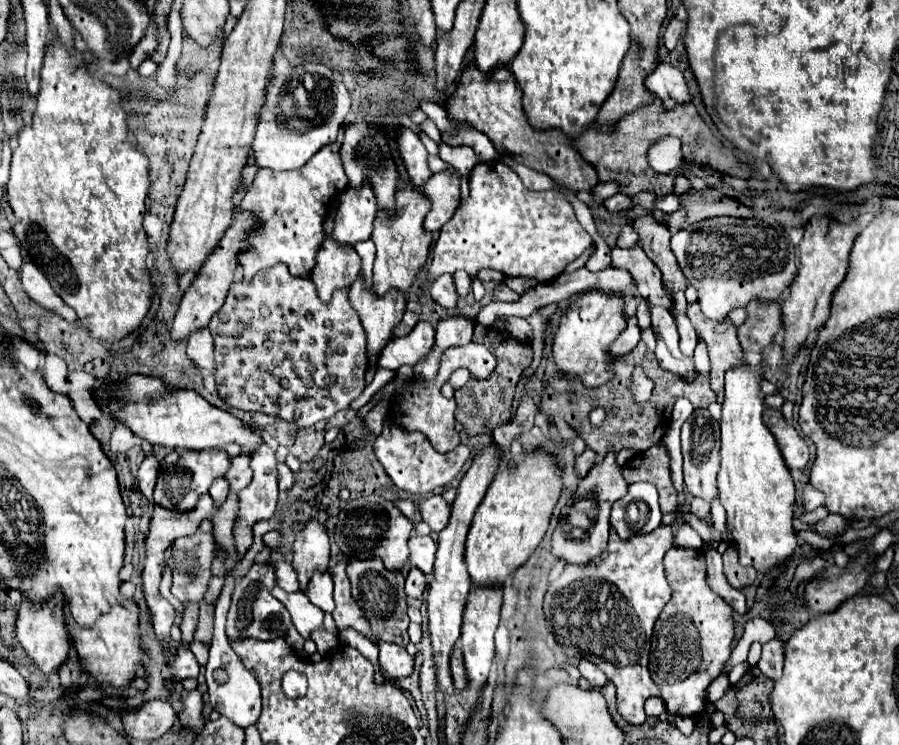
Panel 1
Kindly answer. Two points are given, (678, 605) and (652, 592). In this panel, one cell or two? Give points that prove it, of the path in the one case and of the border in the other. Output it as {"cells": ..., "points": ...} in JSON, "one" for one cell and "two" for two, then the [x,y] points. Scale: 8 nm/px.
{"cells":"two","points":[[651,653],[654,625],[662,609],[671,599],[671,589],[666,579],[663,560],[666,553],[672,547],[675,547]]}

